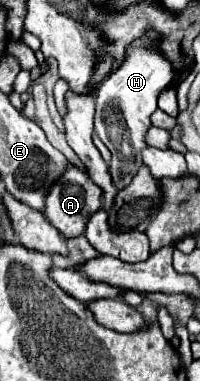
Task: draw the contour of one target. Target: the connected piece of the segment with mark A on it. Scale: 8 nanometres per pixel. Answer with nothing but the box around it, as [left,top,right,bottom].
[44,165,102,239]

